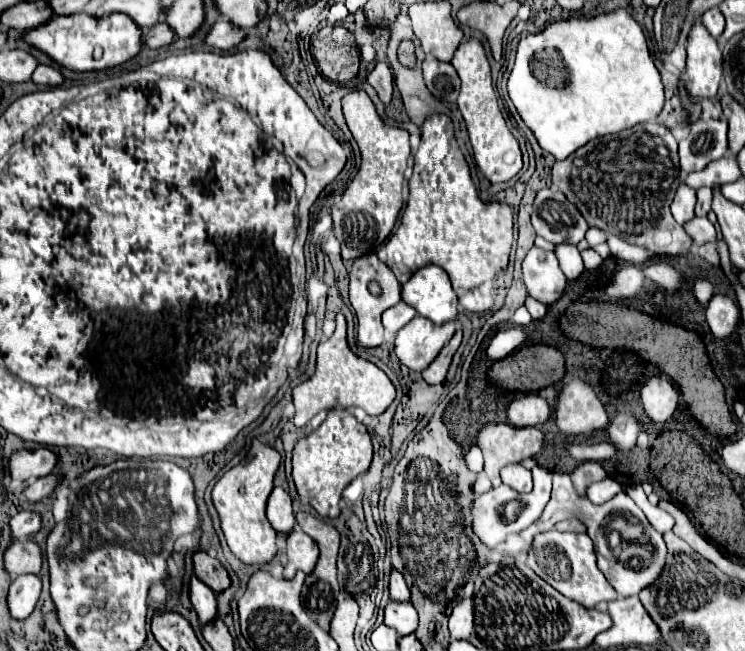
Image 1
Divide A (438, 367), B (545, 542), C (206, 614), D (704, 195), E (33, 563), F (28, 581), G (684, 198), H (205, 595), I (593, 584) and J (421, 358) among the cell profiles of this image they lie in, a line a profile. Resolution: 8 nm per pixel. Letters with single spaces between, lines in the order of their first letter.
A
B I
C H
D
E
F
G
J

